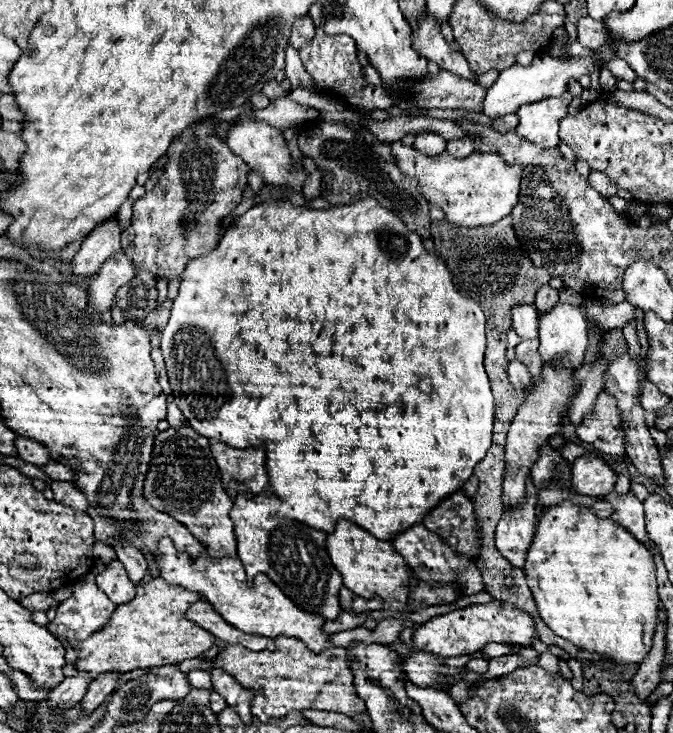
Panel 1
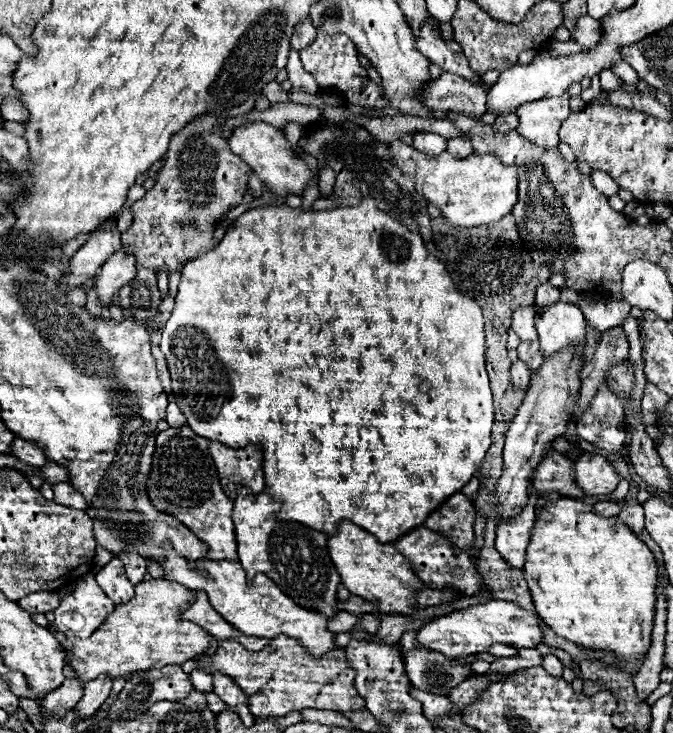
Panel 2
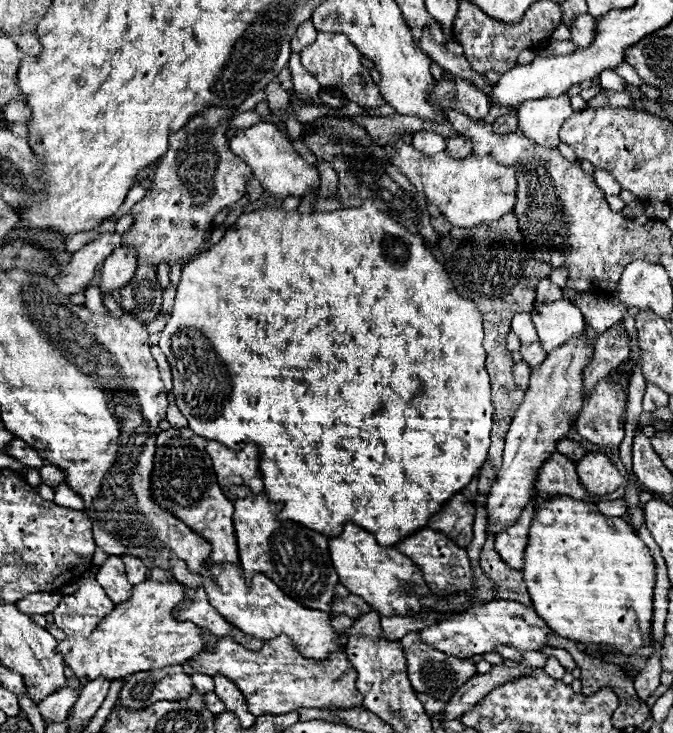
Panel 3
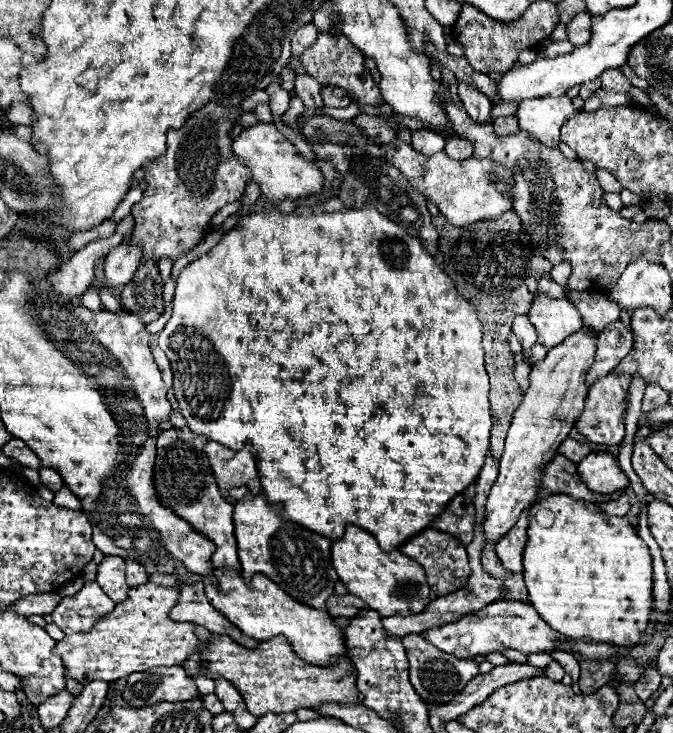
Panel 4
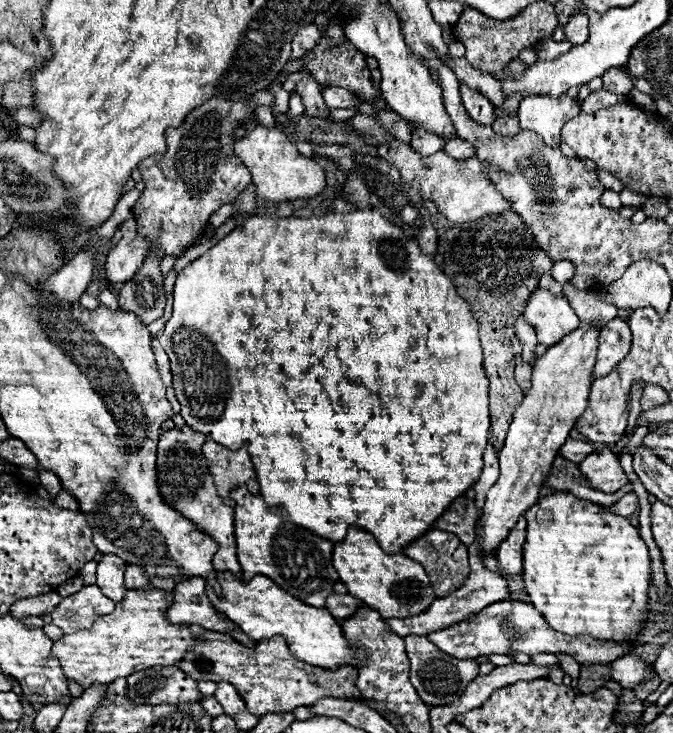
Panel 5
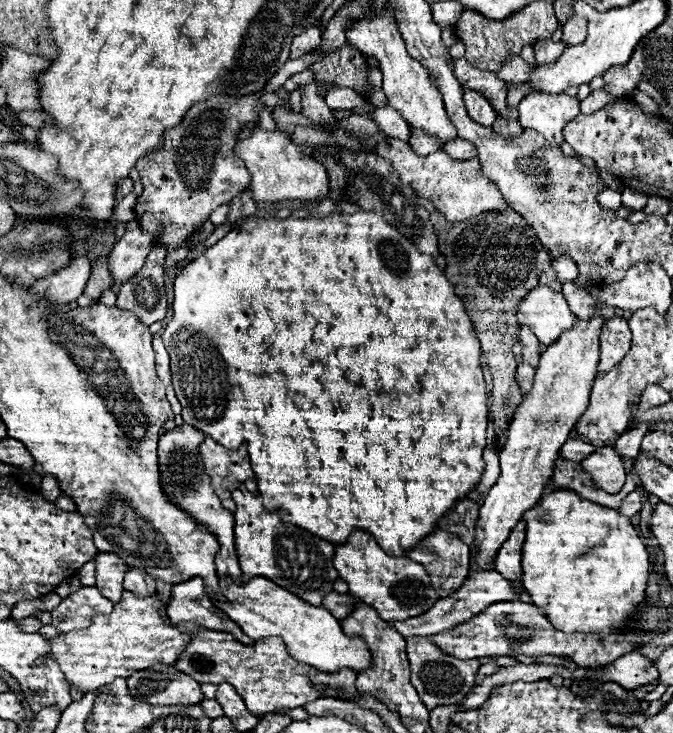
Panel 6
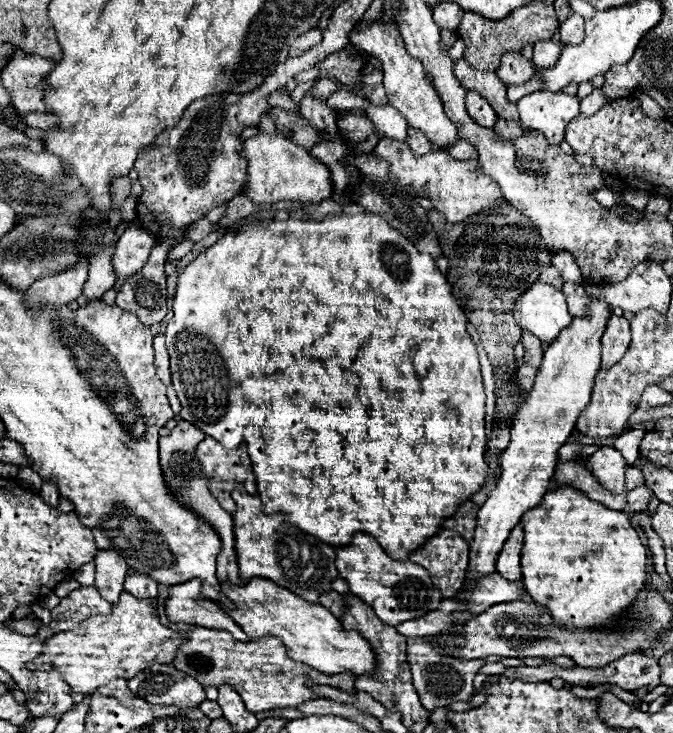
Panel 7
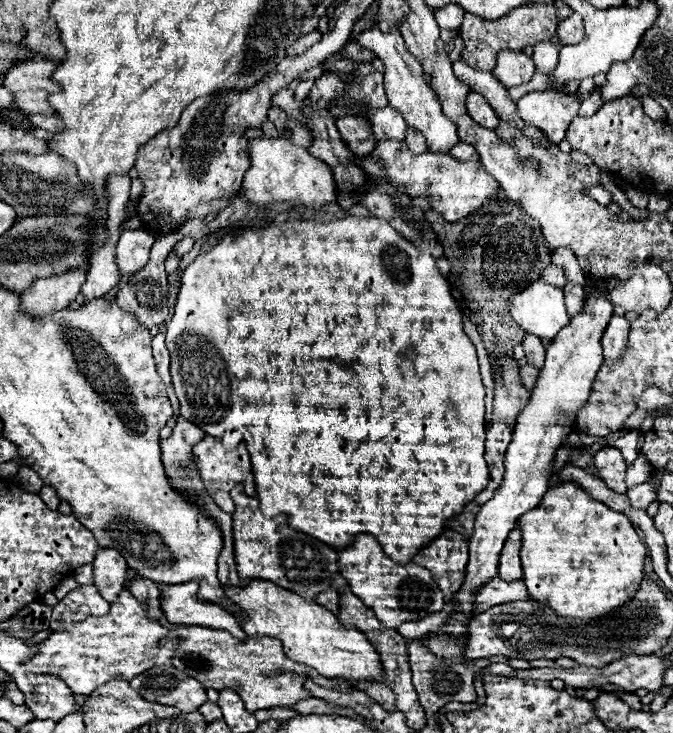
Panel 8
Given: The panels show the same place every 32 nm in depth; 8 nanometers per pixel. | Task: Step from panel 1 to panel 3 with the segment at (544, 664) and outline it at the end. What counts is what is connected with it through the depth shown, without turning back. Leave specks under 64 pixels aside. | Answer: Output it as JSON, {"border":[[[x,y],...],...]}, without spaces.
{"border":[[[549,656],[544,666],[546,674],[552,678],[561,680],[564,676],[564,668],[553,656]]]}

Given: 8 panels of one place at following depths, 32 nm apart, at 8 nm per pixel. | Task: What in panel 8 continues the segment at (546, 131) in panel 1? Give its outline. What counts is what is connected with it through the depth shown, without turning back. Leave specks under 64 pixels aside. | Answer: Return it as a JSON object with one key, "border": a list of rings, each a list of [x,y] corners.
{"border":[[[530,92],[518,100],[518,112],[528,126],[542,128],[550,144],[560,144],[568,124],[578,116],[580,102],[564,92]]]}

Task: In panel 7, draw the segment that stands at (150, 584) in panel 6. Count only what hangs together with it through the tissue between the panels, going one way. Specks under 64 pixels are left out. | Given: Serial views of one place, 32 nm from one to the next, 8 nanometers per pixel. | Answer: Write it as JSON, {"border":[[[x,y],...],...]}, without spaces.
{"border":[[[130,572],[126,576],[124,590],[132,592],[136,598],[156,598],[158,596],[156,582],[150,576],[144,576],[140,572]]]}

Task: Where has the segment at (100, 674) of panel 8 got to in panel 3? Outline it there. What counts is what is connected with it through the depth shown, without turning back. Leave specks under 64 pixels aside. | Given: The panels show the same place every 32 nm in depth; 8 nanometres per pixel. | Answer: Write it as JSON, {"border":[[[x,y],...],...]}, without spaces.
{"border":[[[146,580],[136,584],[132,598],[116,604],[116,608],[98,624],[98,628],[88,638],[78,634],[66,636],[58,644],[58,652],[64,654],[64,662],[72,668],[74,676],[82,684],[98,676],[116,680],[140,670],[184,664],[194,654],[204,652],[208,646],[196,624],[180,622],[174,618],[174,610],[184,602],[184,596],[186,588],[178,582]]]}

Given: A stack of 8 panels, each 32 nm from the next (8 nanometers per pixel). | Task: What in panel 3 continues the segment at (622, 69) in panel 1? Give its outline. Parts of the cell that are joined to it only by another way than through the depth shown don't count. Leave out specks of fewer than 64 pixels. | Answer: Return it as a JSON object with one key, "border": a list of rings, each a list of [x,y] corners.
{"border":[[[626,62],[618,64],[618,66],[614,68],[614,72],[616,72],[616,74],[620,74],[620,76],[622,76],[628,84],[632,84],[632,86],[642,86],[644,84],[644,81],[638,78],[638,74],[636,74],[636,72],[626,64]]]}

